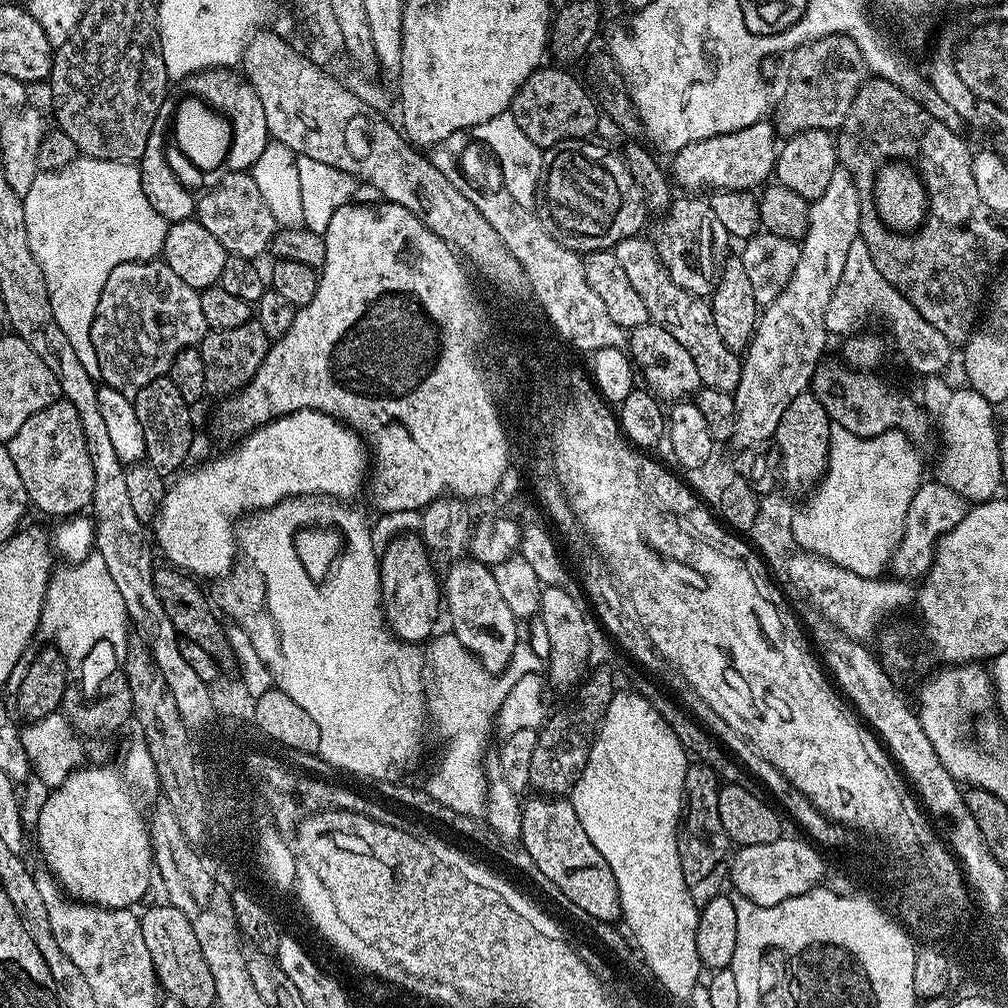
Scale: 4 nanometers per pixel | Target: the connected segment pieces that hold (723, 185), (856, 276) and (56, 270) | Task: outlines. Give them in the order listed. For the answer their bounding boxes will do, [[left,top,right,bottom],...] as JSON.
[[670,119,778,190],[824,239,954,376],[23,158,169,377]]

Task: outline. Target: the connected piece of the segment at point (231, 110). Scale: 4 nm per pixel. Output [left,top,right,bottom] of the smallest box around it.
[192,68,270,172]

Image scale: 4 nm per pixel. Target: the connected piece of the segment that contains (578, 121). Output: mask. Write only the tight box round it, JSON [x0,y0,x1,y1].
[510,66,598,150]

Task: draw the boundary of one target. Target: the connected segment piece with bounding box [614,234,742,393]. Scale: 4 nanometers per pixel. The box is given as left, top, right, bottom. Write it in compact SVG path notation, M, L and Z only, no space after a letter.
M640 234L625 235L623 240L616 243L614 251L618 262L622 262L622 270L626 270L626 278L630 278L630 286L634 286L642 302L646 302L649 321L674 334L674 338L686 346L690 358L694 358L694 366L698 369L698 378L703 387L735 393L740 381L742 360L730 350L730 346L722 342L714 327L711 303L705 297L695 296L675 284L669 278L666 266L662 266L651 239L647 235L636 235Z

